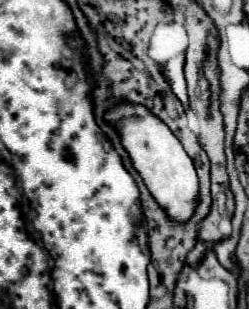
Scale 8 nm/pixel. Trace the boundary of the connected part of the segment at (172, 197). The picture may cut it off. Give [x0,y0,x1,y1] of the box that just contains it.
[106,103,200,223]

